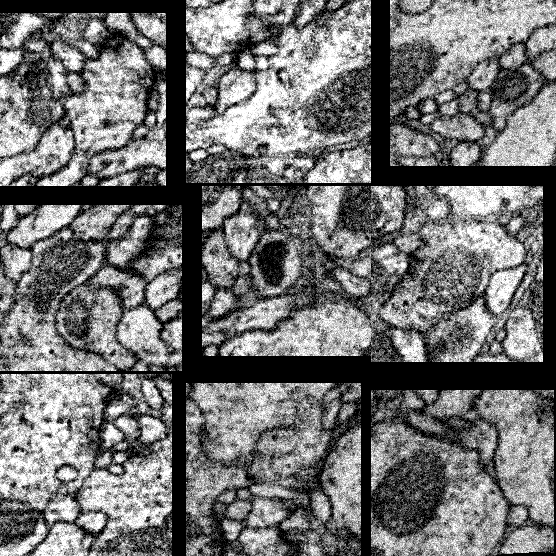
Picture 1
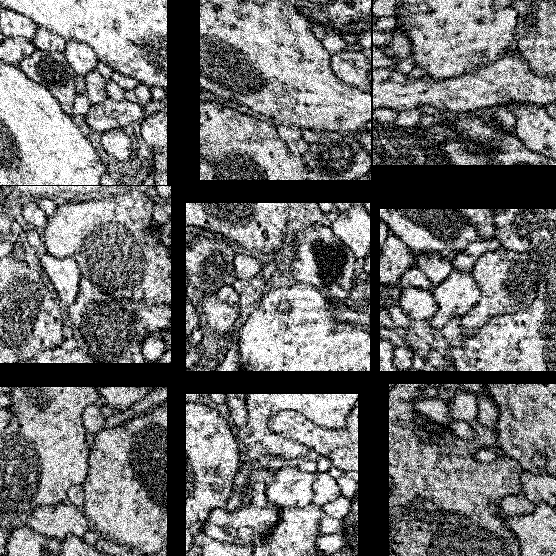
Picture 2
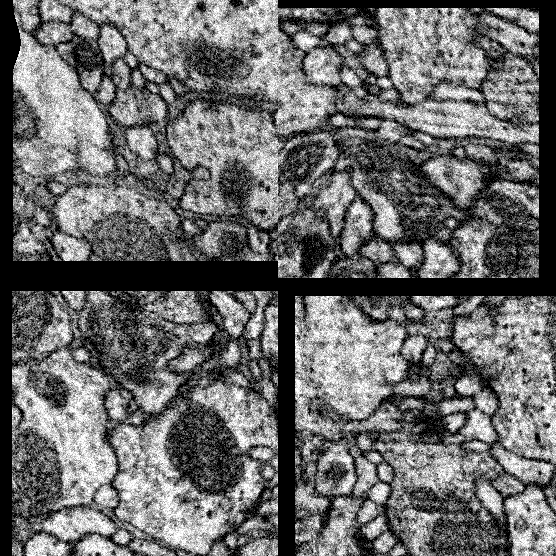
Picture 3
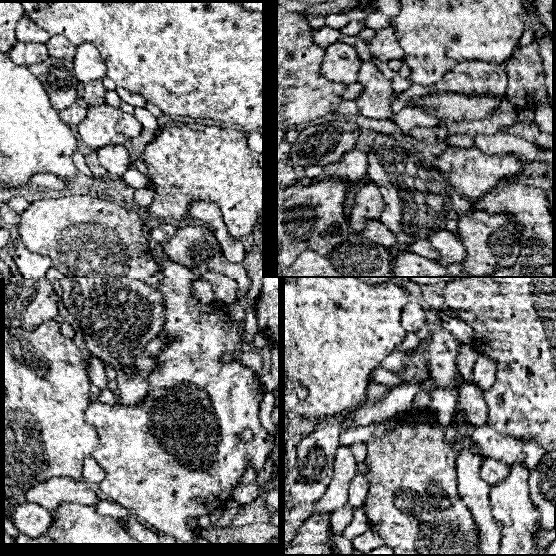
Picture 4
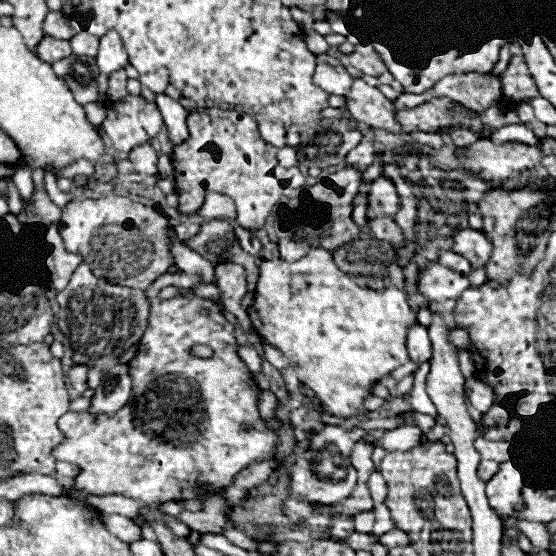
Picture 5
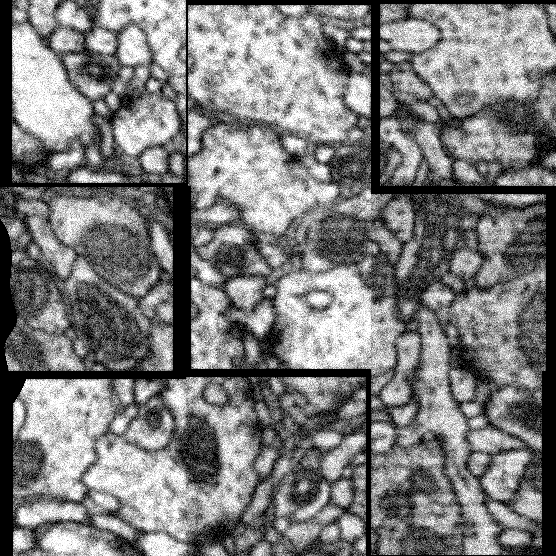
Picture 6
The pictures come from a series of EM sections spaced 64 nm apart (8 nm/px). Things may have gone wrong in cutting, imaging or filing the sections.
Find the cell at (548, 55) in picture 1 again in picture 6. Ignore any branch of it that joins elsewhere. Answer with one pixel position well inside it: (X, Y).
(64, 41)

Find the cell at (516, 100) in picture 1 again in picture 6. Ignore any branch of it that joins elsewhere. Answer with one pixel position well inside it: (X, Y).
(92, 74)

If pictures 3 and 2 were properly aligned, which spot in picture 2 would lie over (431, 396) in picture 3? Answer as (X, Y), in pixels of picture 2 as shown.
(430, 398)

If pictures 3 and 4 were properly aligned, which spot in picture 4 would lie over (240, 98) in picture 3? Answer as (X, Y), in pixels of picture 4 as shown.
(217, 125)

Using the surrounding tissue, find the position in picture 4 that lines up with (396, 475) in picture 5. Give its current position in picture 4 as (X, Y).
(378, 472)

